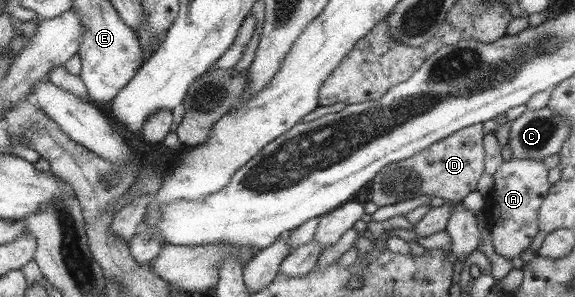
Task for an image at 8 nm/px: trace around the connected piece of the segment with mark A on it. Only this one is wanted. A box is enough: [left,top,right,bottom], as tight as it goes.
[483,158,548,260]

